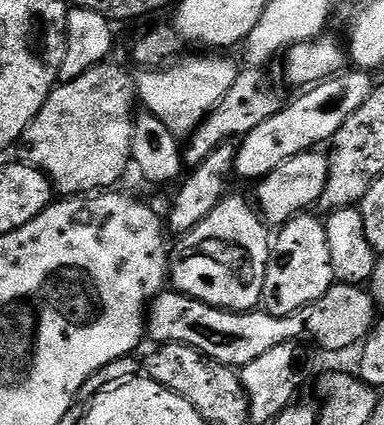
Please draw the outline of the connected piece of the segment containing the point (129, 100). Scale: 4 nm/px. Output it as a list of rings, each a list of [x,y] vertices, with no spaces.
[[[111,62],[92,66],[78,78],[59,83],[48,94],[48,102],[40,106],[40,114],[32,118],[21,143],[26,144],[25,159],[40,172],[50,177],[55,189],[67,197],[79,194],[93,194],[99,190],[110,190],[132,164],[132,134],[136,115],[136,89],[131,73],[117,68]]]

